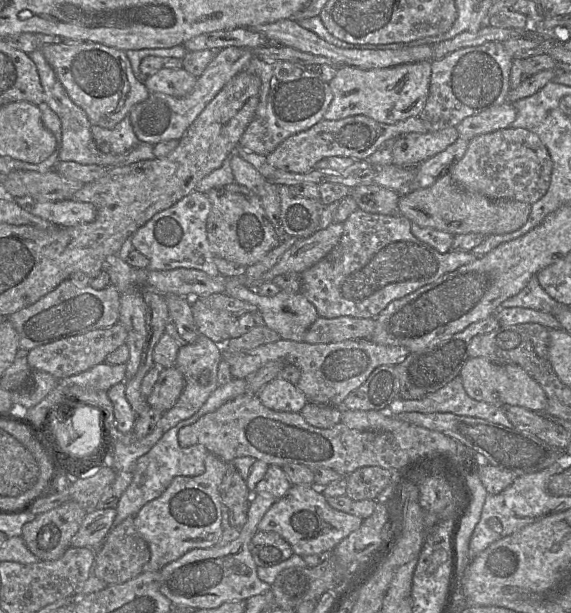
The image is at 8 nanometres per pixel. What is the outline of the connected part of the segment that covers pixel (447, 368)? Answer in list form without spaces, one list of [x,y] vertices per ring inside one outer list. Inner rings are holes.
[[[490,315],[484,320],[472,323],[463,331],[452,335],[434,347],[428,347],[423,352],[410,353],[403,361],[395,365],[400,379],[399,398],[418,400],[447,385],[456,376],[460,375],[464,364],[468,360],[468,347],[472,338],[476,335],[488,334],[500,327],[501,324],[496,315]]]

